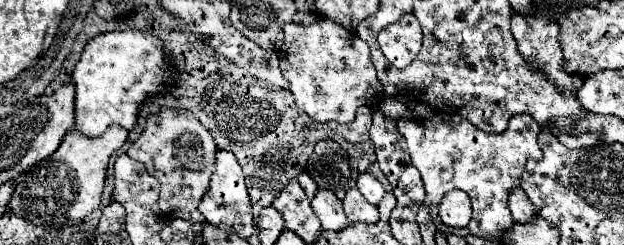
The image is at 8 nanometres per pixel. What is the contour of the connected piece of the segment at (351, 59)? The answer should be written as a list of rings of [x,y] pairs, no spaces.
[[[319,19],[309,27],[289,23],[283,31],[285,37],[279,49],[281,71],[291,83],[297,107],[315,121],[351,123],[357,107],[377,105],[385,97],[369,61],[369,47],[355,31],[351,33],[329,19]]]

